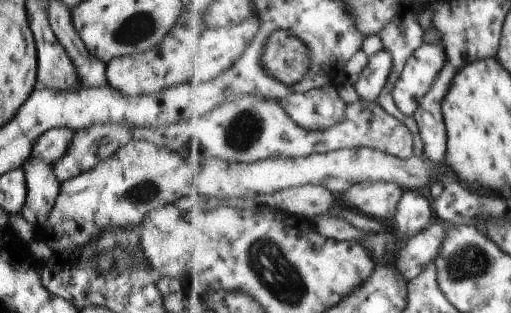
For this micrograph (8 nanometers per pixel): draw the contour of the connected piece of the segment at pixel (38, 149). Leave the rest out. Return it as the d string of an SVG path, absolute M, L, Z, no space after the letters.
M68 128L49 129L38 136L30 150L30 157L44 160L48 165L54 164L58 158L64 156L73 134L72 130Z

